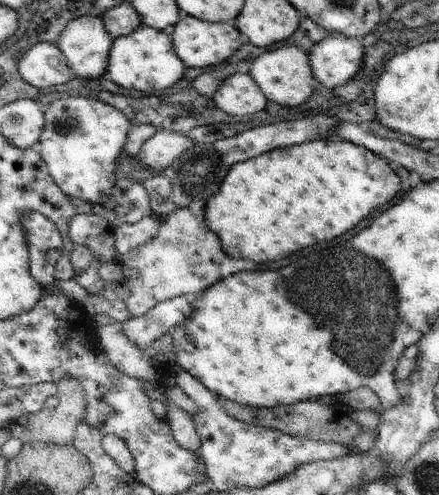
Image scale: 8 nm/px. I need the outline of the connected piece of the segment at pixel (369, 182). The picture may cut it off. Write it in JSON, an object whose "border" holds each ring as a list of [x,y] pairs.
{"border":[[[337,138],[277,148],[252,160],[233,164],[218,192],[206,200],[204,218],[210,230],[218,235],[226,256],[250,258],[262,264],[276,262],[352,230],[356,224],[362,224],[370,212],[395,201],[403,193],[402,182],[388,164],[387,159],[365,146]]]}

